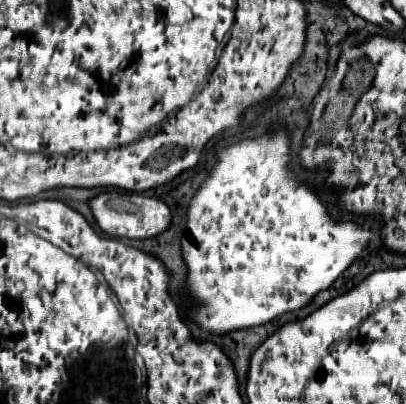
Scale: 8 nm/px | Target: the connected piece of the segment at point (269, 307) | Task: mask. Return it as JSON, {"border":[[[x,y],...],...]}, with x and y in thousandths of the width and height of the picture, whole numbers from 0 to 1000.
{"border":[[[682,322],[672,337],[648,337],[648,342],[633,342],[633,347],[599,347],[579,361],[564,361],[554,371],[539,376],[539,401],[534,411],[520,421],[515,441],[500,450],[500,460],[485,470],[485,480],[475,485],[470,505],[466,505],[466,525],[461,525],[461,564],[470,574],[470,609],[466,619],[451,624],[451,644],[466,663],[466,728],[485,743],[485,757],[470,767],[470,787],[505,817],[520,817],[530,827],[554,827],[554,822],[569,822],[569,817],[584,817],[584,812],[613,812],[613,807],[638,807],[638,802],[653,802],[653,797],[667,797],[672,787],[702,777],[702,772],[717,772],[717,767],[732,767],[732,762],[746,762],[781,723],[810,713],[830,683],[860,663],[860,653],[894,624],[904,594],[914,589],[914,574],[904,559],[879,559],[874,550],[825,550],[791,490],[751,455],[736,455],[727,446],[727,436],[702,421],[702,406],[712,396],[712,347],[707,347],[707,332],[702,322]]]}

